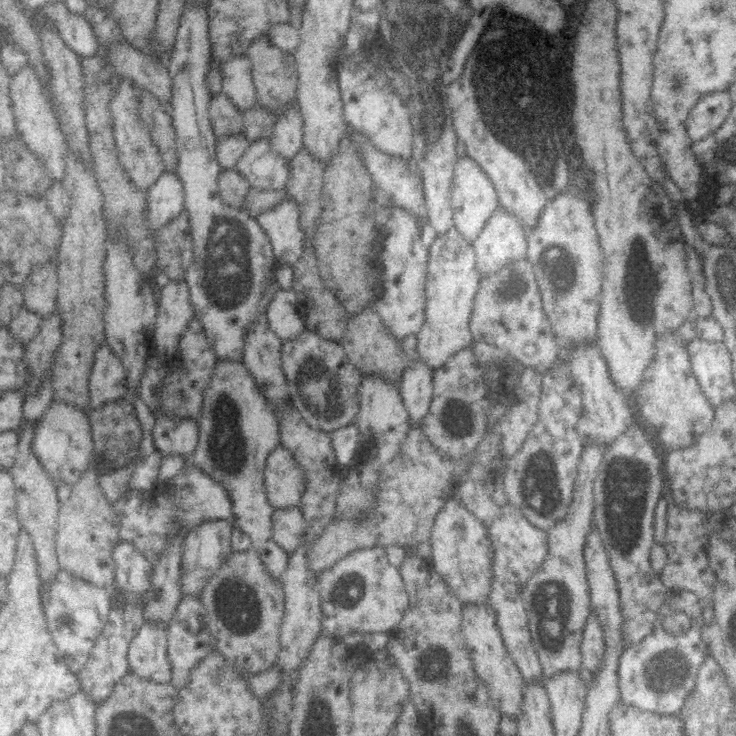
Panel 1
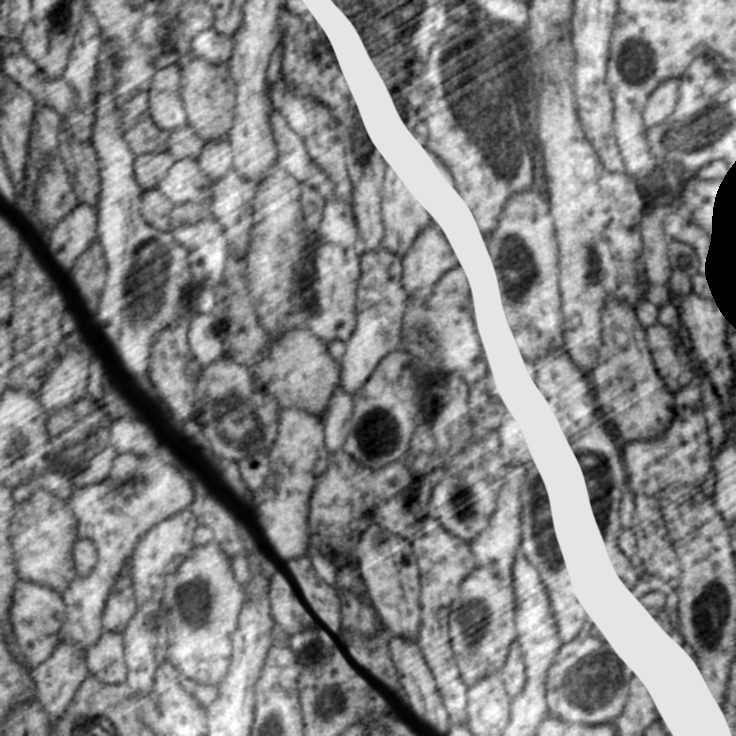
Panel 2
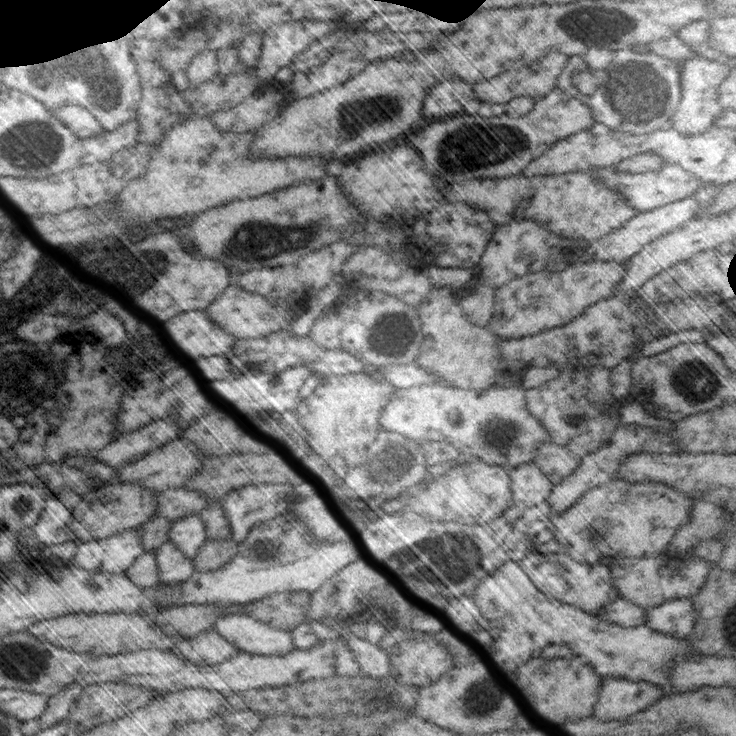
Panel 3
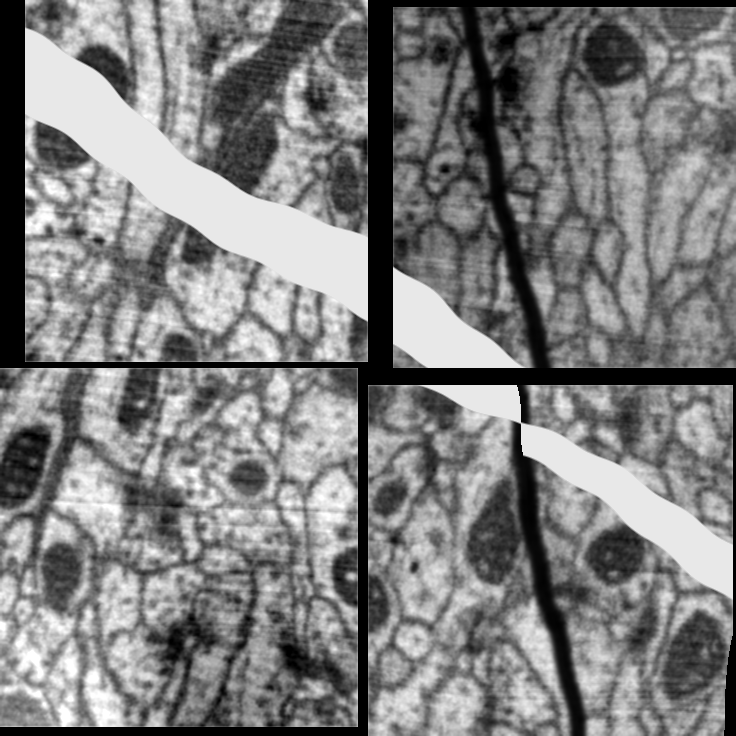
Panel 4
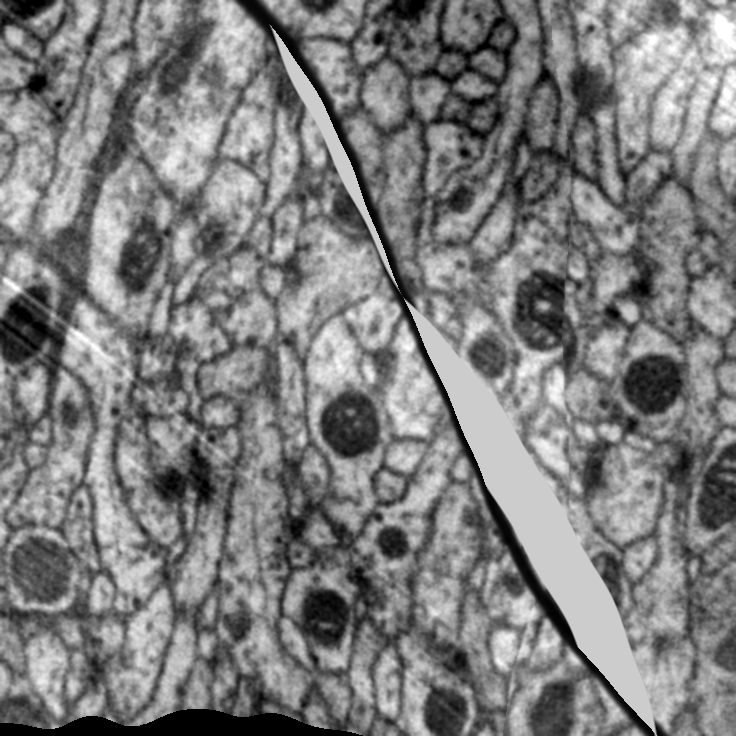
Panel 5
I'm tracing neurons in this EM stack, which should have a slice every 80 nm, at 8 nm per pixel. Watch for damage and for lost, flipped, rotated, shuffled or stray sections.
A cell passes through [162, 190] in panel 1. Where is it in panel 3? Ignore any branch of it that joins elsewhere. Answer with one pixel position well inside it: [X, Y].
[244, 631]

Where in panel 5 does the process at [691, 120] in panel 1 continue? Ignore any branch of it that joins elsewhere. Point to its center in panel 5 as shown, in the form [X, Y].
[28, 47]

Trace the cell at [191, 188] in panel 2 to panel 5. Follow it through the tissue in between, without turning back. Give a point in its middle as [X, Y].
[472, 87]

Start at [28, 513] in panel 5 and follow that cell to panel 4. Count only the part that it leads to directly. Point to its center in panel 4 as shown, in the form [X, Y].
[62, 558]

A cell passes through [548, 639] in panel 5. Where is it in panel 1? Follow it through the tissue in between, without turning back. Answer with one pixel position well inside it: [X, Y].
[149, 658]

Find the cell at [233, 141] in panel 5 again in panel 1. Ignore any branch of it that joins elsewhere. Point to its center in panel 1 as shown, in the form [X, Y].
[474, 198]

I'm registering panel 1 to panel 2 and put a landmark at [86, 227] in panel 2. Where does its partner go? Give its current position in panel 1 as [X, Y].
[170, 205]

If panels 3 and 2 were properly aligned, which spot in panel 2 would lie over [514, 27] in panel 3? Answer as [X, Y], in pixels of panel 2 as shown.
[709, 538]

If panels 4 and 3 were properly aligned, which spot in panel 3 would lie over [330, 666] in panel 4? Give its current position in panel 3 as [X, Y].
[593, 402]

